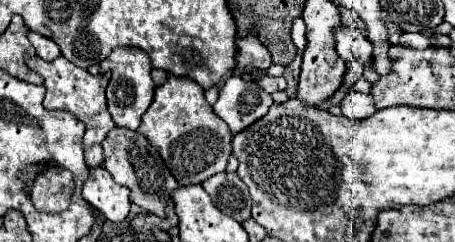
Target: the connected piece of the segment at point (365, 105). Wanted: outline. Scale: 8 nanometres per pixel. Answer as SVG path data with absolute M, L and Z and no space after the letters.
M351 91L341 102L341 111L345 117L349 117L351 121L361 121L371 117L377 109L373 103L371 95L363 95L359 91Z

